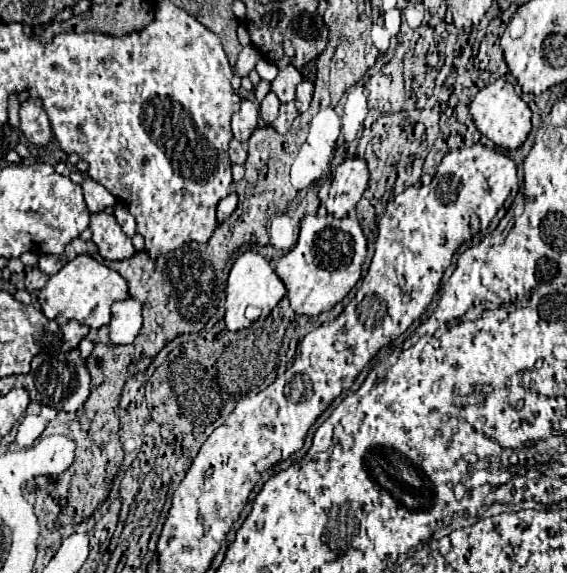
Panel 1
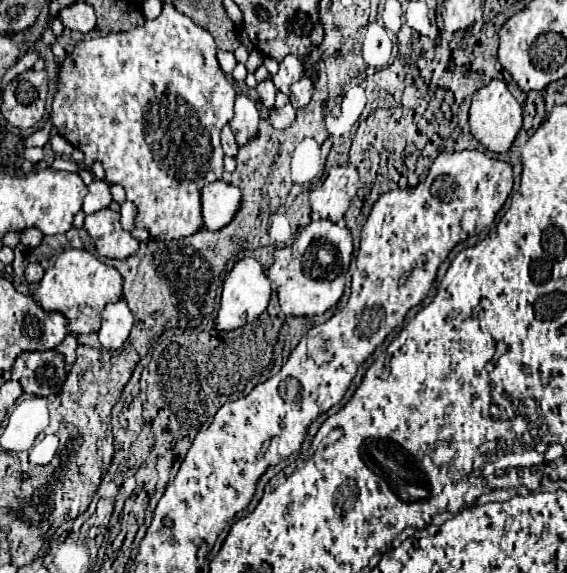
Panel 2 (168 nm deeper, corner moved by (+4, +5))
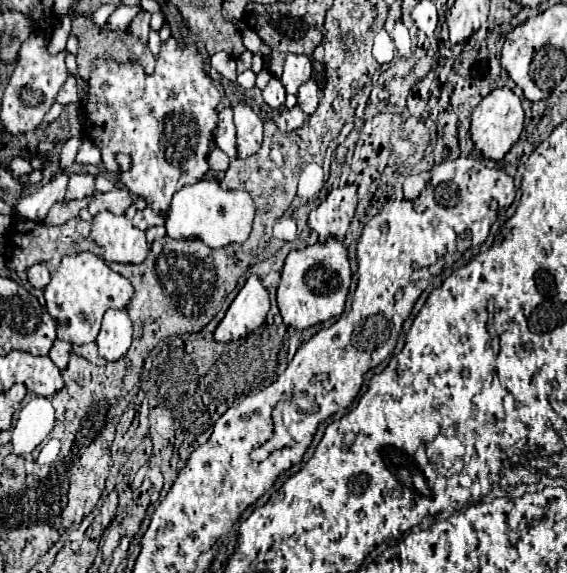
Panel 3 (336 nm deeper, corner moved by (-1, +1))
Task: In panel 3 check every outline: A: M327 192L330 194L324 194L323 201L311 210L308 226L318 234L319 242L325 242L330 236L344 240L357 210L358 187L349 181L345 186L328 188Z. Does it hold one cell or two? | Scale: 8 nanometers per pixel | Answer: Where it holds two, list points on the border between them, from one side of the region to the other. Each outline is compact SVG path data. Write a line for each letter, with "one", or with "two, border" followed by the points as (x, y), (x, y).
A: one

